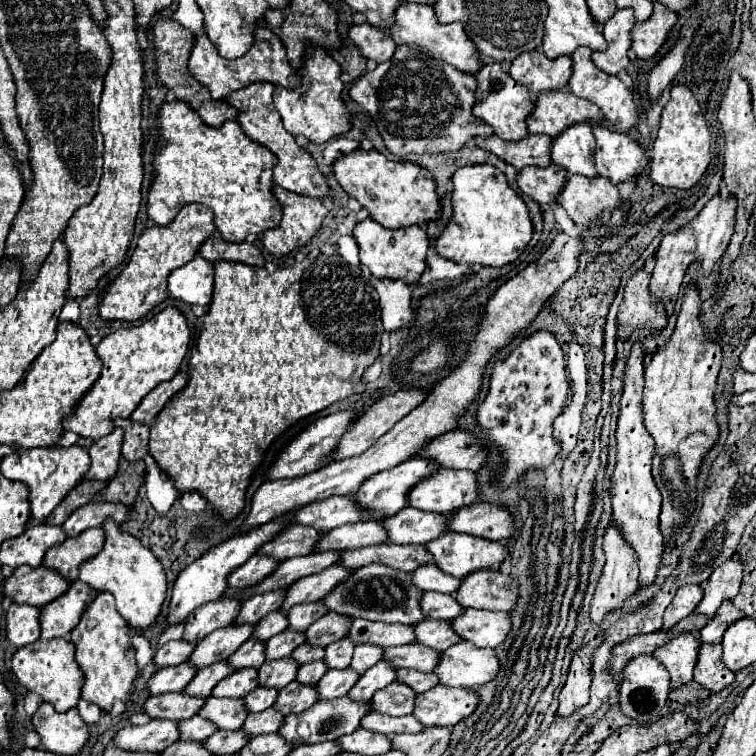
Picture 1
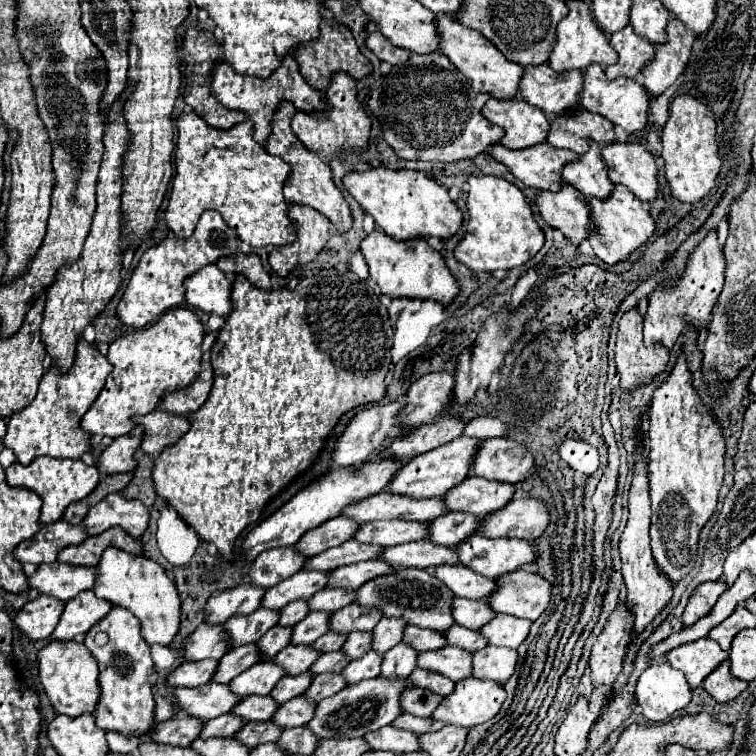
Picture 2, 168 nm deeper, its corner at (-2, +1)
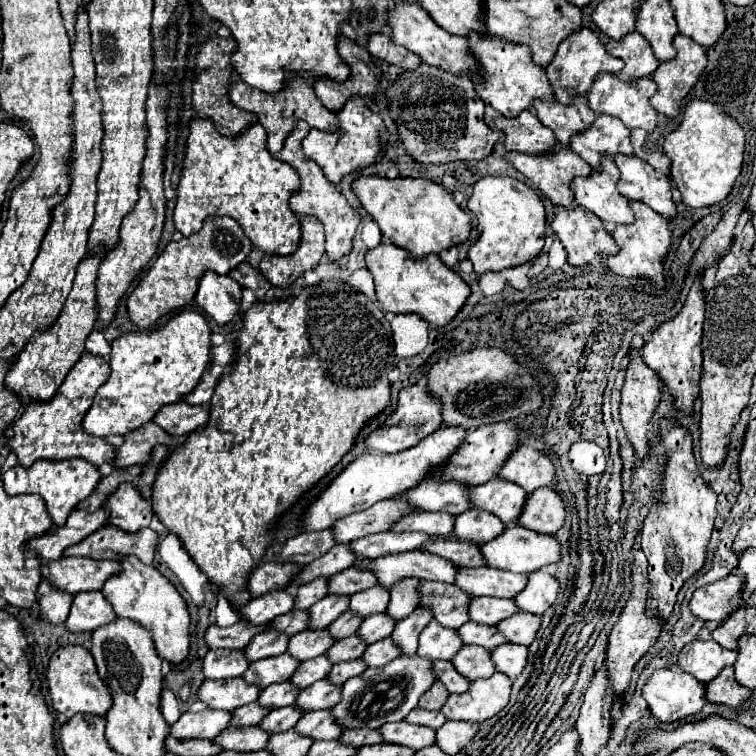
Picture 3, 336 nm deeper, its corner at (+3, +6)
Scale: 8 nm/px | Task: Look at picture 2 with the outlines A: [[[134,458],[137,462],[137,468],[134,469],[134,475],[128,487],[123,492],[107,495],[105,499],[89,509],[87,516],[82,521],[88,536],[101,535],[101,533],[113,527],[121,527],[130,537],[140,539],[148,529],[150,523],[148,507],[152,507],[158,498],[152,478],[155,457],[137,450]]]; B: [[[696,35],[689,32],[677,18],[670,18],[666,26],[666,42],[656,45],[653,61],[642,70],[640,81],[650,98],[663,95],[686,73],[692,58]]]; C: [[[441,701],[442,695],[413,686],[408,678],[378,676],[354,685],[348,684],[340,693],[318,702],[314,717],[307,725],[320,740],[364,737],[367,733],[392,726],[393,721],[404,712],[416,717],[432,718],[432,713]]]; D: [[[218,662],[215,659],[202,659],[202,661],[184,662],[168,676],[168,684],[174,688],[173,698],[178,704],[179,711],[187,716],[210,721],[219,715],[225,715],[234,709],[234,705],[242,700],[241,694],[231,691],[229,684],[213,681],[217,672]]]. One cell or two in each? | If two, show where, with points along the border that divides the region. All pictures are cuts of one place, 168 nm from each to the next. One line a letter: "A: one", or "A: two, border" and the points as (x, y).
A: two, border (122, 492), (125, 497), (137, 498), (147, 508)
B: one
C: two, border (414, 686), (407, 688), (399, 697), (401, 708), (404, 711)
D: two, border (212, 680), (194, 687), (177, 686), (174, 688)

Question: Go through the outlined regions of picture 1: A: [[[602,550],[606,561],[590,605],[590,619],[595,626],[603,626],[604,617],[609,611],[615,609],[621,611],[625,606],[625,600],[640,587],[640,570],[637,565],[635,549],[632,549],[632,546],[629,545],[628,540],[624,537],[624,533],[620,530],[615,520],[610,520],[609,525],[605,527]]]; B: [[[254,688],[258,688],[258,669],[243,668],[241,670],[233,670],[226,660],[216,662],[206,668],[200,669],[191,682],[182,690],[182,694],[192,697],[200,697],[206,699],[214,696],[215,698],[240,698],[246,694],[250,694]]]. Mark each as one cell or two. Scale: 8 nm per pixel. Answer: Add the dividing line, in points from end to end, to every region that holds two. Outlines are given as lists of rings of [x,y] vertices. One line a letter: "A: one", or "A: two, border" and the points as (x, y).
A: one
B: two, border (233, 670), (221, 681), (210, 694)

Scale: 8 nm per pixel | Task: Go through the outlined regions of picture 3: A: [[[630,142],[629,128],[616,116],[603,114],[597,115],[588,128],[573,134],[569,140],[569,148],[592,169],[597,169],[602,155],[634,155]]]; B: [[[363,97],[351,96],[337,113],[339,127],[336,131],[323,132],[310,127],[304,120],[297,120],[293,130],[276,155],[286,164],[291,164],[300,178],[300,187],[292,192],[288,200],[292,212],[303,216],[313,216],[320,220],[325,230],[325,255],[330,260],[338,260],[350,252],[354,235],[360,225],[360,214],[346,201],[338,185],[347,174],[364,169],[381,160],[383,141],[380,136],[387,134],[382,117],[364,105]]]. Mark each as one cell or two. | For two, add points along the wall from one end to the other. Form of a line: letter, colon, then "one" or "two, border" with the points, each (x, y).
A: one
B: two, border (311, 127), (301, 140), (301, 149), (322, 170), (324, 176), (337, 186)

